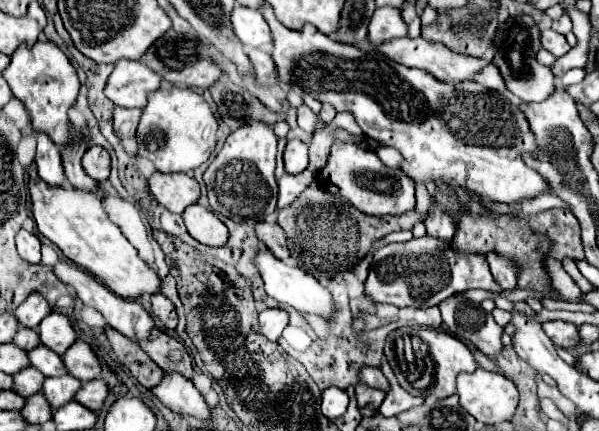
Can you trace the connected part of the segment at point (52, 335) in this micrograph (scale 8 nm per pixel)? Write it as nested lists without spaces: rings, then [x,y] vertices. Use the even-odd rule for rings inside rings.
[[[50,312],[42,322],[40,322],[40,340],[44,346],[52,348],[58,354],[64,354],[78,338],[72,322],[68,316],[60,312]]]

